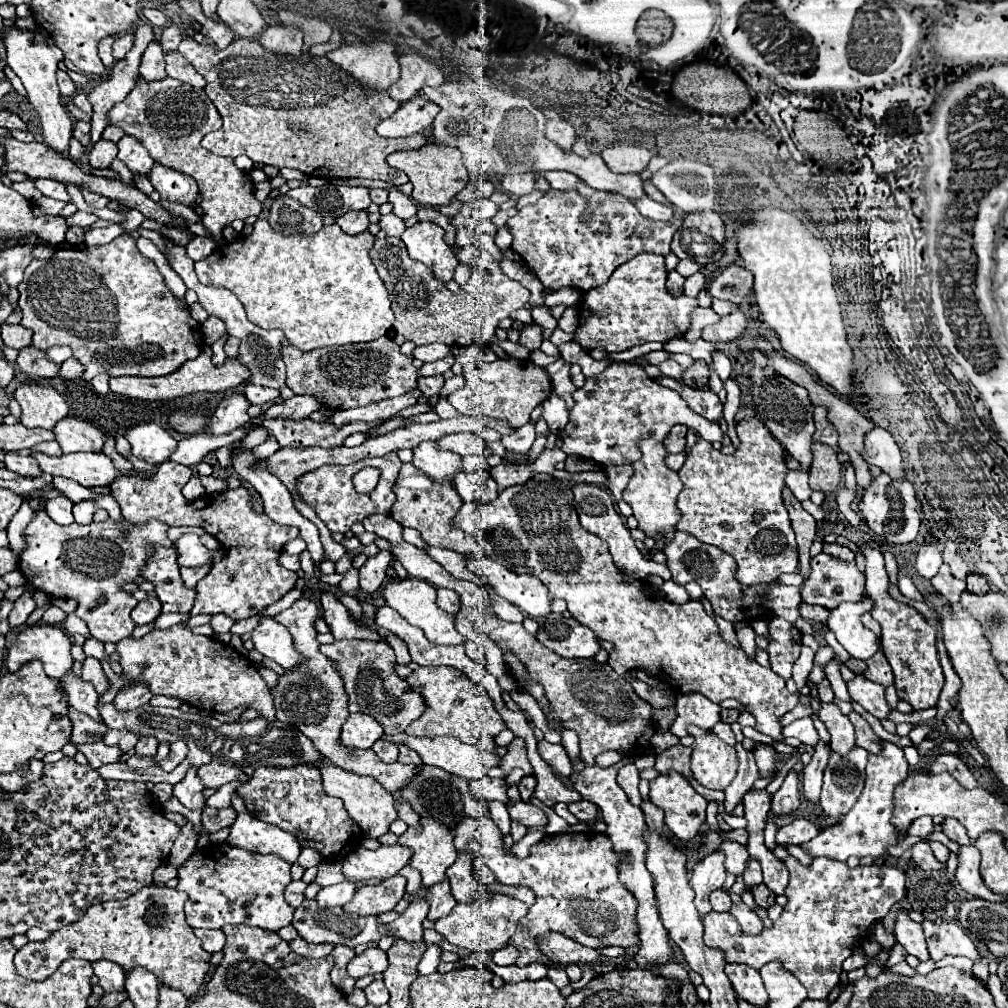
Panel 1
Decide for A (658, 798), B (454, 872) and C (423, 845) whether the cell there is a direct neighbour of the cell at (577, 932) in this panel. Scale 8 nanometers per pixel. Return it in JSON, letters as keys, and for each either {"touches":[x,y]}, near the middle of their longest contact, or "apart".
{"A":"apart","B":{"touches":[467,851]},"C":{"touches":[453,842]}}

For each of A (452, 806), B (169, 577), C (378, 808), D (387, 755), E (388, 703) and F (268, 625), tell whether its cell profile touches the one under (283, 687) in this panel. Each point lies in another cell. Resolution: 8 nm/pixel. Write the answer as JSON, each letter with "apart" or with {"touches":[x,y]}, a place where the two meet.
{"A":{"touches":[405,782]},"B":"apart","C":{"touches":[362,775]},"D":{"touches":[381,759]},"E":{"touches":[340,674]},"F":{"touches":[292,642]}}

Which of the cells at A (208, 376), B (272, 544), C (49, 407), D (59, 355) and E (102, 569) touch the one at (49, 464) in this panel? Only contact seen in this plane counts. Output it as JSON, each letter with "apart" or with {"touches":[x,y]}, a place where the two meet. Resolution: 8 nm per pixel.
{"A":"apart","B":{"touches":[115,478]},"C":"apart","D":"apart","E":"apart"}

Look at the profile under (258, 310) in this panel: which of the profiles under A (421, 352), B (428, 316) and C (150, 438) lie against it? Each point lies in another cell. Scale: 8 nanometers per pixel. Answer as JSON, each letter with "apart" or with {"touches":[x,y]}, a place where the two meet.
{"A":"apart","B":{"touches":[382,282]},"C":"apart"}

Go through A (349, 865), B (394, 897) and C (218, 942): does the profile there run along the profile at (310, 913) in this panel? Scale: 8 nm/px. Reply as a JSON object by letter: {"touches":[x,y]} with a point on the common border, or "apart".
{"A":"apart","B":{"touches":[357,914]},"C":"apart"}

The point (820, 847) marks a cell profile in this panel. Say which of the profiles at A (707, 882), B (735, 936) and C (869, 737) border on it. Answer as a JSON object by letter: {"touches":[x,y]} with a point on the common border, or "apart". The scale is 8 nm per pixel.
{"A":"apart","B":{"touches":[830,858]},"C":{"touches":[879,752]}}

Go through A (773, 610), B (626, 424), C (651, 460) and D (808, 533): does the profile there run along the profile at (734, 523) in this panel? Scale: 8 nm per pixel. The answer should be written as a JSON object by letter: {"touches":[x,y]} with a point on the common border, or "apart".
{"A":{"touches":[729,555]},"B":{"touches":[705,439]},"C":{"touches":[677,498]},"D":{"touches":[791,527]}}

